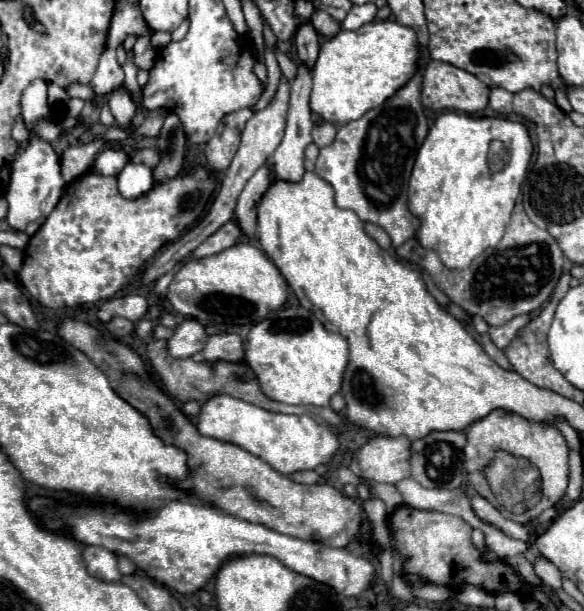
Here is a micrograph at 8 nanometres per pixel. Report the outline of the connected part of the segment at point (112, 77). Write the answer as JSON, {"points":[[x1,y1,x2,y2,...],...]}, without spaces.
{"points":[[104,49,100,63,90,79,90,87,94,89,96,95,108,95,116,85,124,83,124,73,122,67,116,61,116,51,114,49]]}

